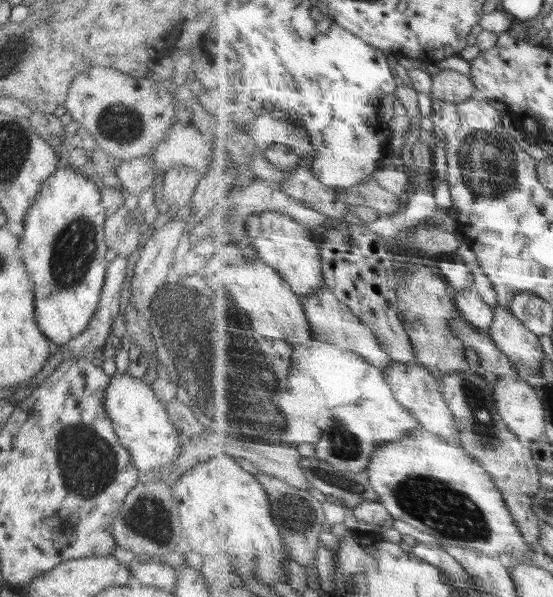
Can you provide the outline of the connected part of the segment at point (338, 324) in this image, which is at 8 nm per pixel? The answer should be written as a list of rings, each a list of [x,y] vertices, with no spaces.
[[[328,286],[320,288],[311,296],[301,297],[305,312],[307,312],[307,318],[311,321],[311,327],[313,328],[313,340],[321,340],[349,348],[361,354],[368,362],[380,367],[384,371],[391,368],[391,364],[395,362],[395,359],[383,350],[383,345],[381,345],[379,337],[373,333],[371,328],[366,326],[352,308],[341,302]]]

